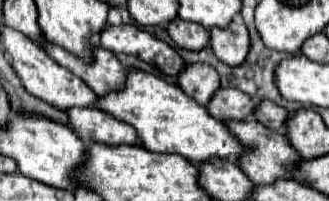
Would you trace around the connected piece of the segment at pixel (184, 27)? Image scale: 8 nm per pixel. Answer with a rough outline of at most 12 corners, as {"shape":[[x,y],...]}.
{"shape":[[176,18],[168,34],[184,50],[210,46],[210,30]]}

